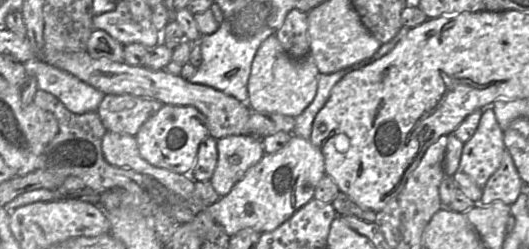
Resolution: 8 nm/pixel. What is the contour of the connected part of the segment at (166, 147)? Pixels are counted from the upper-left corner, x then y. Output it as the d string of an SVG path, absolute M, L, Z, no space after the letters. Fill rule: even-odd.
M163 104L135 135L139 153L149 164L175 173L190 174L201 142L208 137L206 117L193 106Z

